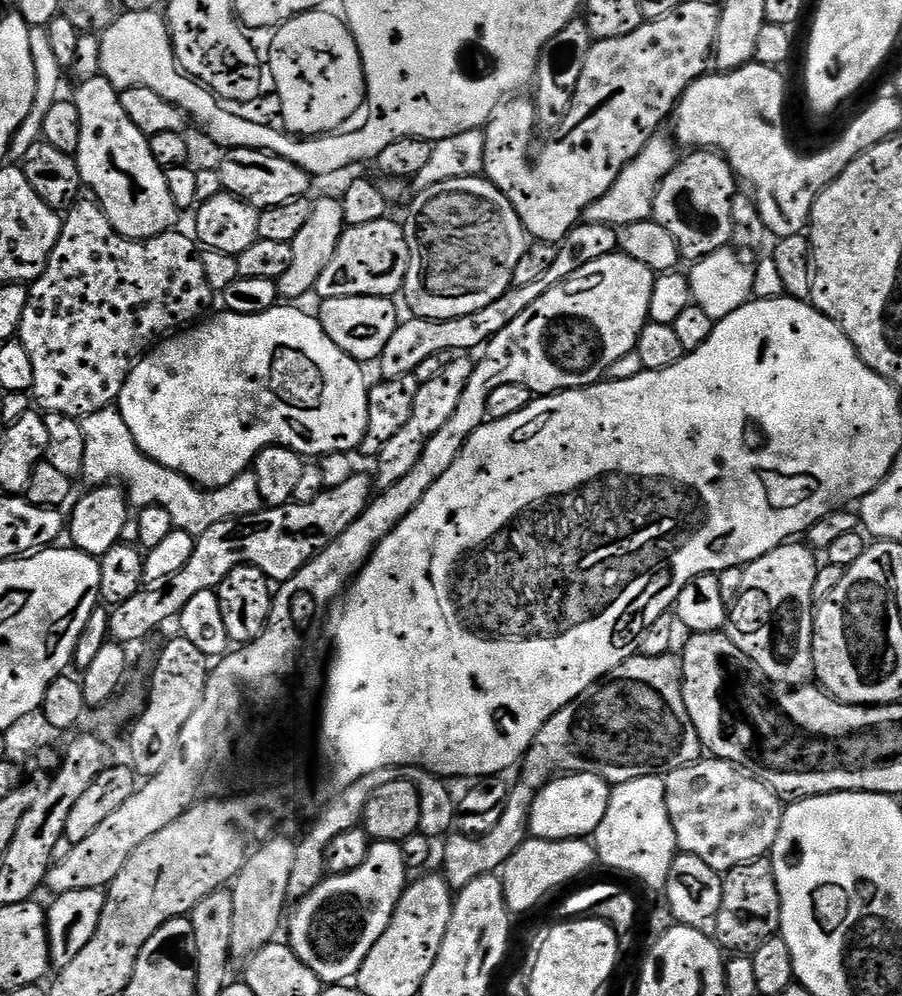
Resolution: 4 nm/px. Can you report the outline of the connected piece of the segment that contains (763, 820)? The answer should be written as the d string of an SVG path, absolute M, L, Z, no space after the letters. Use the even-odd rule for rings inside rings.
M701 758L695 764L687 764L684 768L671 769L663 777L665 784L665 800L666 810L669 811L670 822L673 823L674 834L677 835L679 851L689 856L697 856L702 858L702 862L706 862L706 866L710 866L721 874L728 872L734 866L742 866L746 862L754 862L755 860L763 860L769 855L774 846L774 838L778 838L778 826L782 826L782 818L784 817L785 805L781 799L776 796L774 790L770 786L766 786L759 778L751 771L743 772L745 769L739 764L732 764L729 760L718 760L715 758Z

